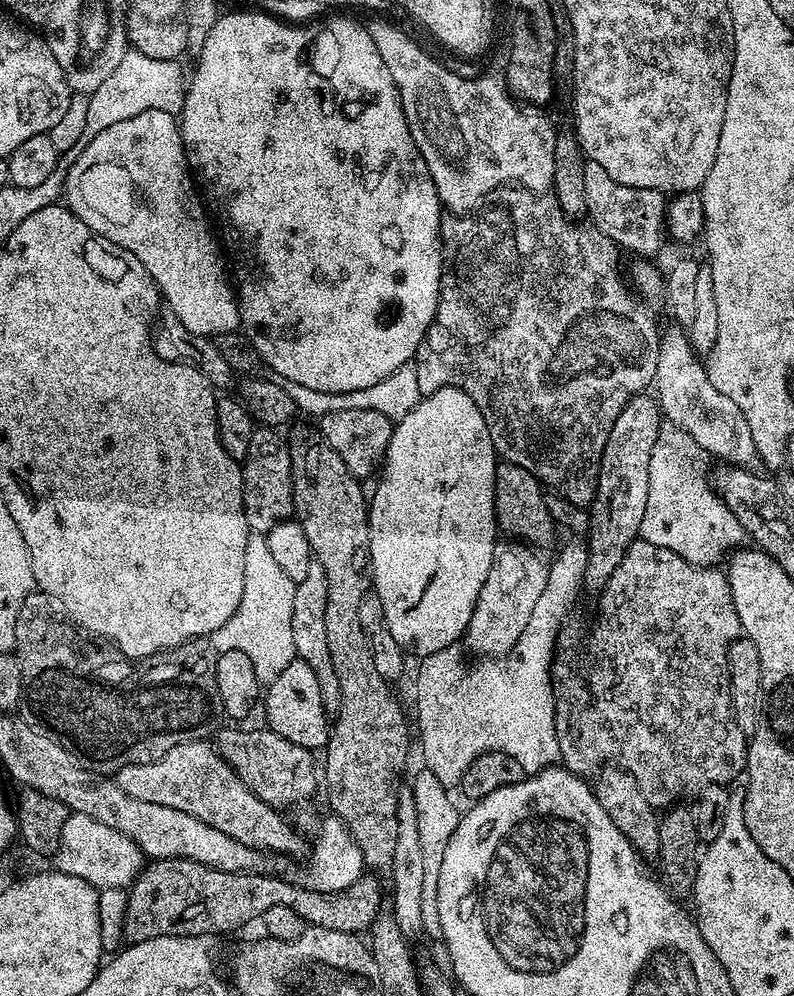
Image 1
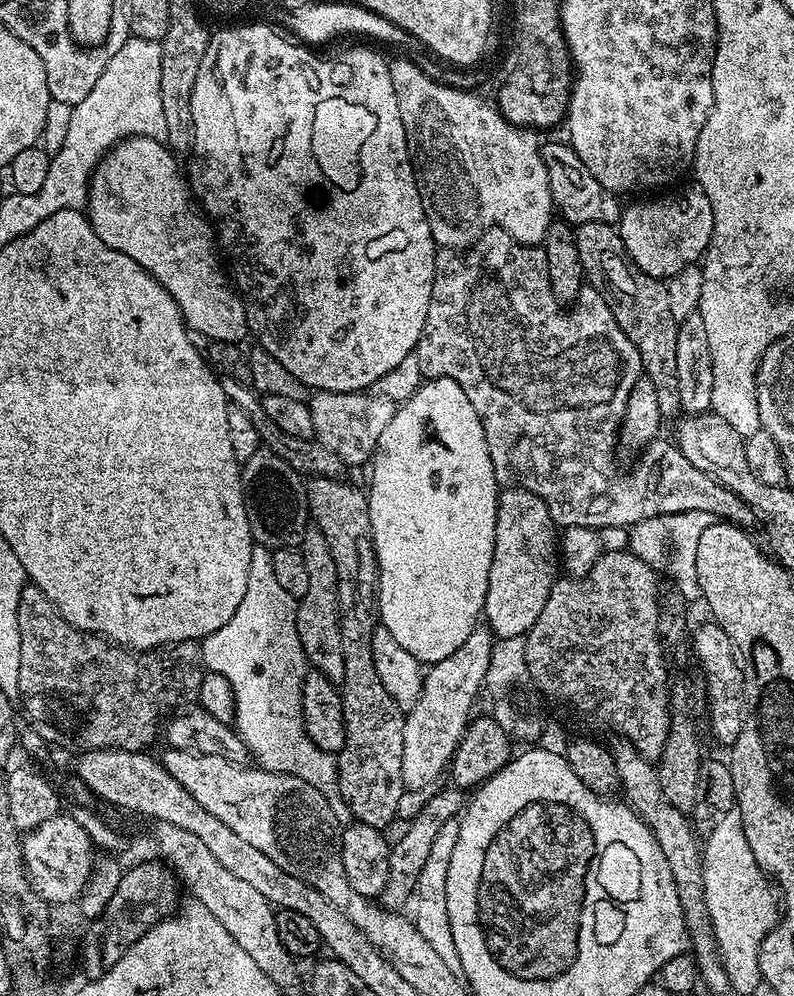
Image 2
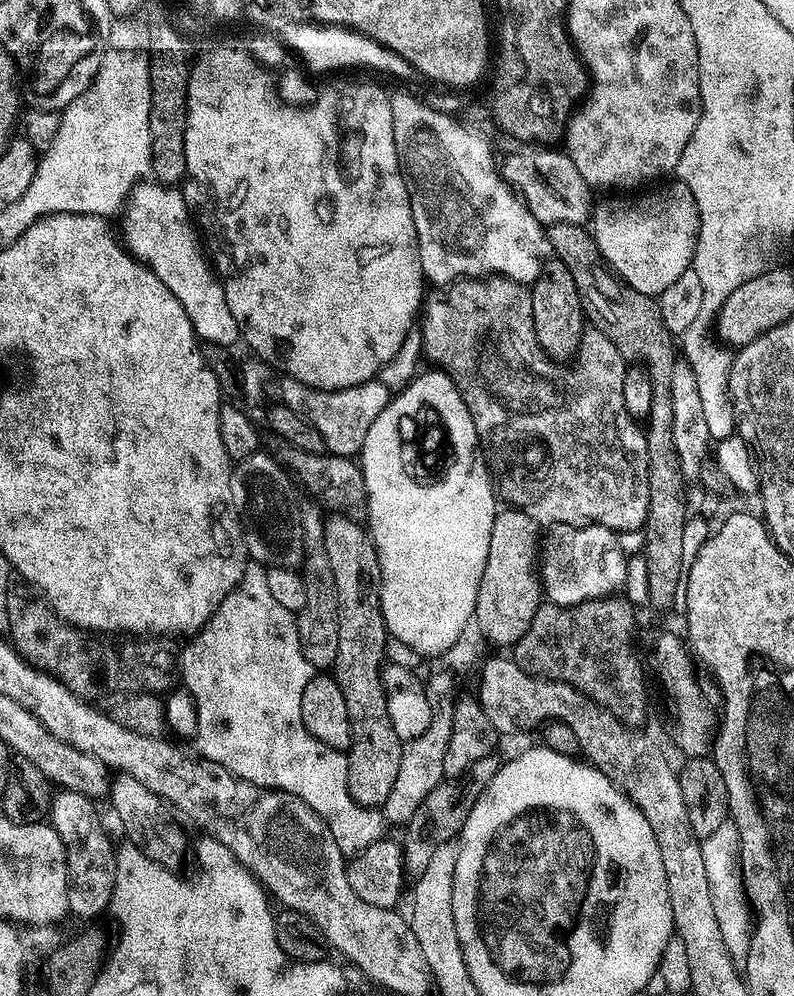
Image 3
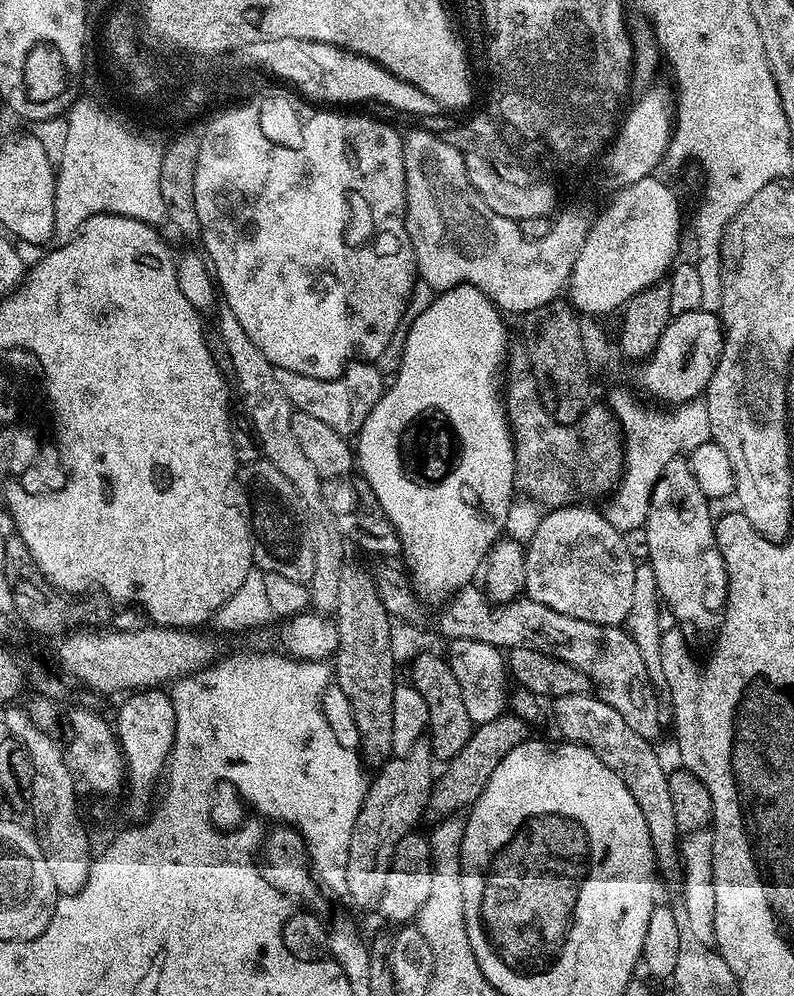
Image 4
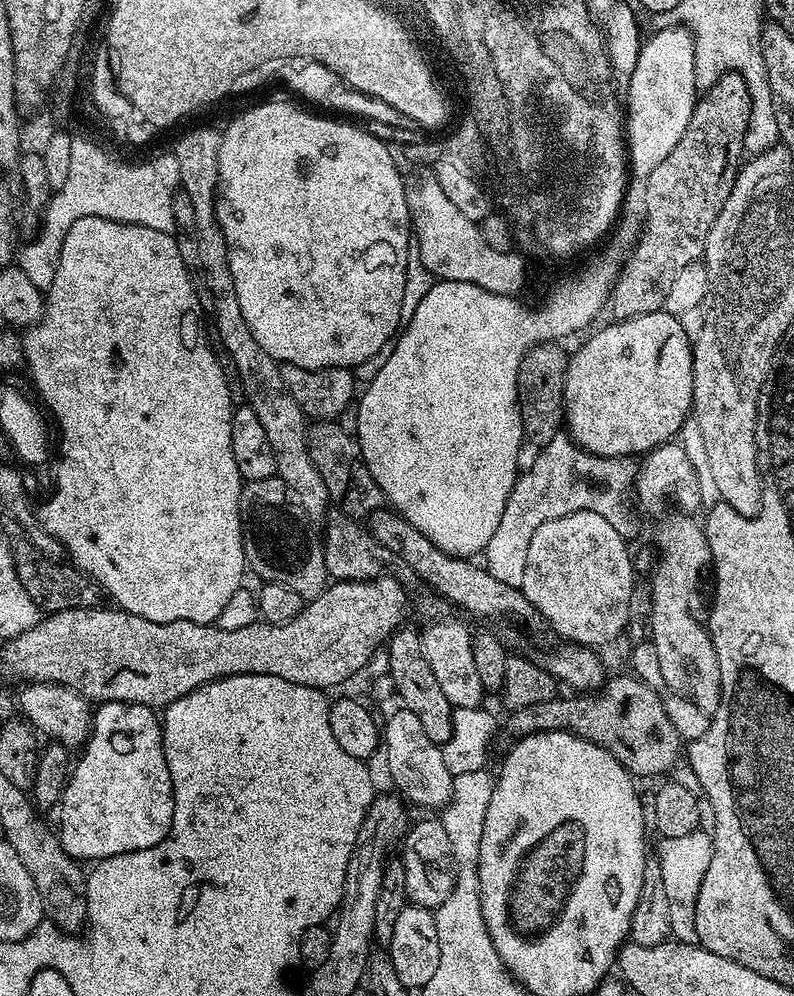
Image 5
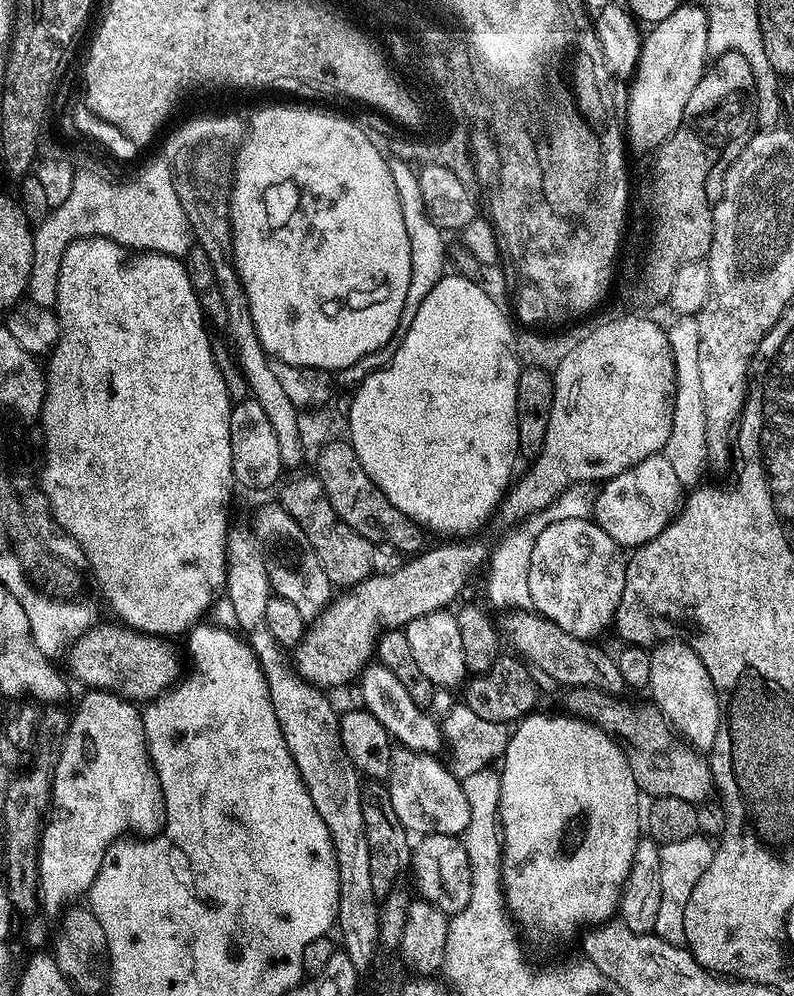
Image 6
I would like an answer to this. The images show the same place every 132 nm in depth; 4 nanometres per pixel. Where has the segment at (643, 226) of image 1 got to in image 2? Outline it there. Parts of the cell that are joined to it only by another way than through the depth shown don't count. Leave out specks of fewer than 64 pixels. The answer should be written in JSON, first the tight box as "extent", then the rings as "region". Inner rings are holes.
{"extent":[541,143,622,226],"region":[[[545,143],[541,147],[541,156],[545,160],[546,171],[549,175],[550,194],[555,211],[569,224],[575,226],[586,222],[602,222],[603,224],[615,225],[620,219],[622,204],[619,204],[617,193],[606,190],[590,170],[578,158],[571,144]]]}

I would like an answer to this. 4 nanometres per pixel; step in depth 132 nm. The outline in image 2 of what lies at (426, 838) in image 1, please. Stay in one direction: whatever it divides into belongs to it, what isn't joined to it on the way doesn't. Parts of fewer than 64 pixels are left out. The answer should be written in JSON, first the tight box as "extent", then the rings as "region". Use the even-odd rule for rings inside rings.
{"extent":[410,818,460,973],"region":[[[453,818],[446,822],[446,826],[442,826],[442,830],[438,830],[434,842],[430,845],[430,856],[422,866],[422,874],[418,874],[418,882],[410,901],[410,919],[418,934],[426,938],[426,943],[438,953],[438,958],[442,958],[446,967],[455,973],[460,972],[460,959],[458,950],[454,950],[454,934],[450,934],[450,918],[446,914],[446,870],[450,870],[450,854],[458,843],[459,829],[459,819]]]}

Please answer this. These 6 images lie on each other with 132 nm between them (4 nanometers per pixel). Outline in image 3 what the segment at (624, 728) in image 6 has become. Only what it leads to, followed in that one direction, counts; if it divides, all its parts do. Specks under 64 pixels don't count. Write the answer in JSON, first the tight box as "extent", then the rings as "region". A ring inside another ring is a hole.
{"extent":[402,754,502,877],"region":[[[493,754],[486,758],[478,758],[478,762],[474,762],[460,776],[450,776],[441,780],[438,786],[434,786],[434,790],[430,790],[430,794],[426,794],[422,806],[414,810],[414,814],[402,828],[404,863],[409,877],[420,876],[422,870],[426,870],[426,865],[430,862],[434,850],[438,850],[438,846],[459,837],[470,810],[474,810],[474,802],[478,802],[482,790],[490,786],[490,778],[498,774],[502,763],[501,757],[498,757],[499,755]]]}

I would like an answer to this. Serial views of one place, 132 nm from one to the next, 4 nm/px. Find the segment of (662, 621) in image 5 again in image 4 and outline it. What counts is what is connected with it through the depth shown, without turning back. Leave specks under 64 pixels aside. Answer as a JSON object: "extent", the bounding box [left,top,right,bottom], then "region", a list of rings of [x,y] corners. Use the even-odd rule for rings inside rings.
{"extent":[643,460,728,633],"region":[[[672,460],[653,488],[648,520],[643,528],[649,542],[646,562],[654,570],[663,607],[672,611],[674,619],[700,632],[715,633],[724,623],[728,575],[722,554],[716,549],[716,525],[708,509],[708,499],[699,489],[689,461]]]}

